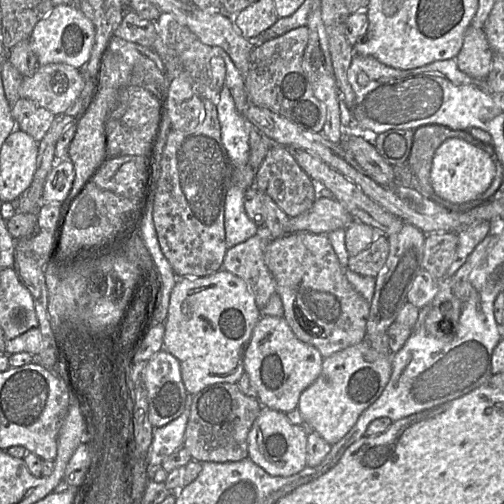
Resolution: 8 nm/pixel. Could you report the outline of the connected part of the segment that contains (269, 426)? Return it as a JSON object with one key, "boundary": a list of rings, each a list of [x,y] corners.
{"boundary":[[[263,407],[254,421],[247,437],[248,457],[271,476],[292,476],[307,466],[307,434],[289,421],[286,413]]]}

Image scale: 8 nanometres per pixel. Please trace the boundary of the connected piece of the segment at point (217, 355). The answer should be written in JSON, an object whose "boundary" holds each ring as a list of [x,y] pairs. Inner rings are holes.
{"boundary":[[[220,269],[204,277],[178,277],[173,287],[163,337],[163,348],[180,363],[181,377],[187,393],[195,395],[218,383],[238,383],[244,373],[244,353],[252,331],[261,317],[256,301],[243,279]]]}

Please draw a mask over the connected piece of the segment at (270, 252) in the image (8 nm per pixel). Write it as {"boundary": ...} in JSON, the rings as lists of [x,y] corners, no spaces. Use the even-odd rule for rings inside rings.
{"boundary":[[[296,231],[273,239],[265,247],[264,261],[274,278],[276,292],[281,297],[283,317],[299,340],[317,348],[323,358],[366,340],[370,303],[347,280],[348,268],[340,264],[327,234]]]}

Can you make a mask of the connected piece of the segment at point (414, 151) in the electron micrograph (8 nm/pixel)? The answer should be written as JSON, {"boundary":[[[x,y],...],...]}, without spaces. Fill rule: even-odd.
{"boundary":[[[424,125],[415,129],[412,148],[407,163],[417,179],[420,193],[432,199],[431,167],[433,156],[439,146],[449,138],[460,138],[487,151],[492,161],[497,156],[493,145],[474,138],[468,130],[453,130],[443,125]]]}

